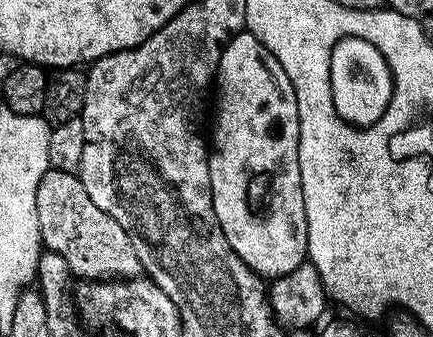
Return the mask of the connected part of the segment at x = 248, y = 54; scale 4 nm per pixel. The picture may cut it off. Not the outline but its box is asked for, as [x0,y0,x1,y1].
[207,29,307,280]

